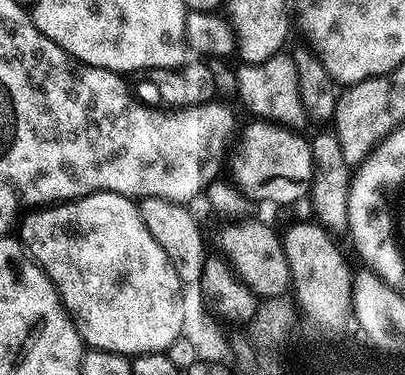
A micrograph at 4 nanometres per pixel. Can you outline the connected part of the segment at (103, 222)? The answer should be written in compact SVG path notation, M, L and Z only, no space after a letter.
M100 191L82 199L70 199L67 203L59 203L30 210L20 220L19 231L20 227L20 242L23 244L29 258L44 271L45 276L53 283L53 288L57 291L57 296L61 299L61 303L64 305L66 311L69 312L69 318L72 319L73 324L77 327L77 332L81 335L82 344L86 348L95 351L114 351L120 355L132 357L142 355L143 353L151 353L152 351L168 352L172 343L181 337L180 321L183 316L181 312L181 278L179 277L179 273L175 273L175 265L171 265L167 253L163 253L159 241L155 241L155 237L151 237L147 225L143 225L140 206L134 200L123 197L119 193Z

